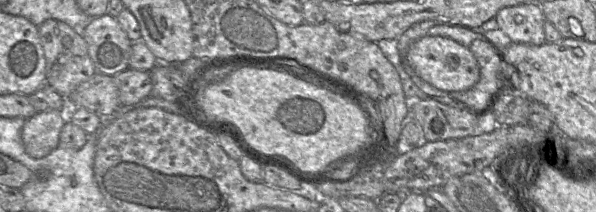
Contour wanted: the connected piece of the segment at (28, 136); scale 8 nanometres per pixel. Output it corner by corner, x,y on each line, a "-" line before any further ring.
42,111
26,119
22,141
32,158
43,158
60,145
60,132
68,120
67,111

